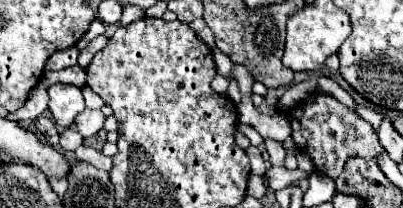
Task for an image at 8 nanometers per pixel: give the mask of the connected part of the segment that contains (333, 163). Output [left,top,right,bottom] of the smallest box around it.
[289,93,383,179]

